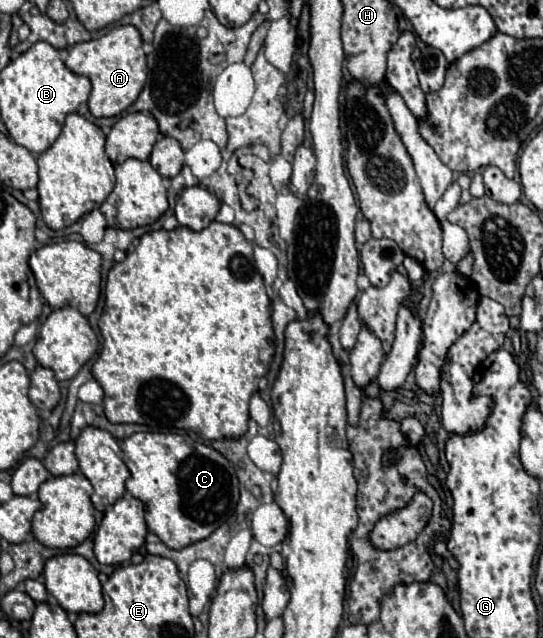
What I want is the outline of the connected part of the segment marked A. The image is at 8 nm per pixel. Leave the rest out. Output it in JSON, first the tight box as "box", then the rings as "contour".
{"box":[66,25,148,117],"contour":[[[130,25],[114,27],[112,31],[108,31],[100,39],[92,39],[92,41],[86,41],[86,43],[76,43],[74,47],[68,49],[66,67],[70,71],[78,73],[78,75],[86,75],[92,81],[92,93],[90,93],[90,99],[88,99],[88,107],[90,107],[90,113],[94,117],[116,117],[122,111],[126,111],[136,101],[136,97],[140,95],[148,76],[146,55],[142,51],[142,37],[138,35],[138,29],[130,27]]]}

